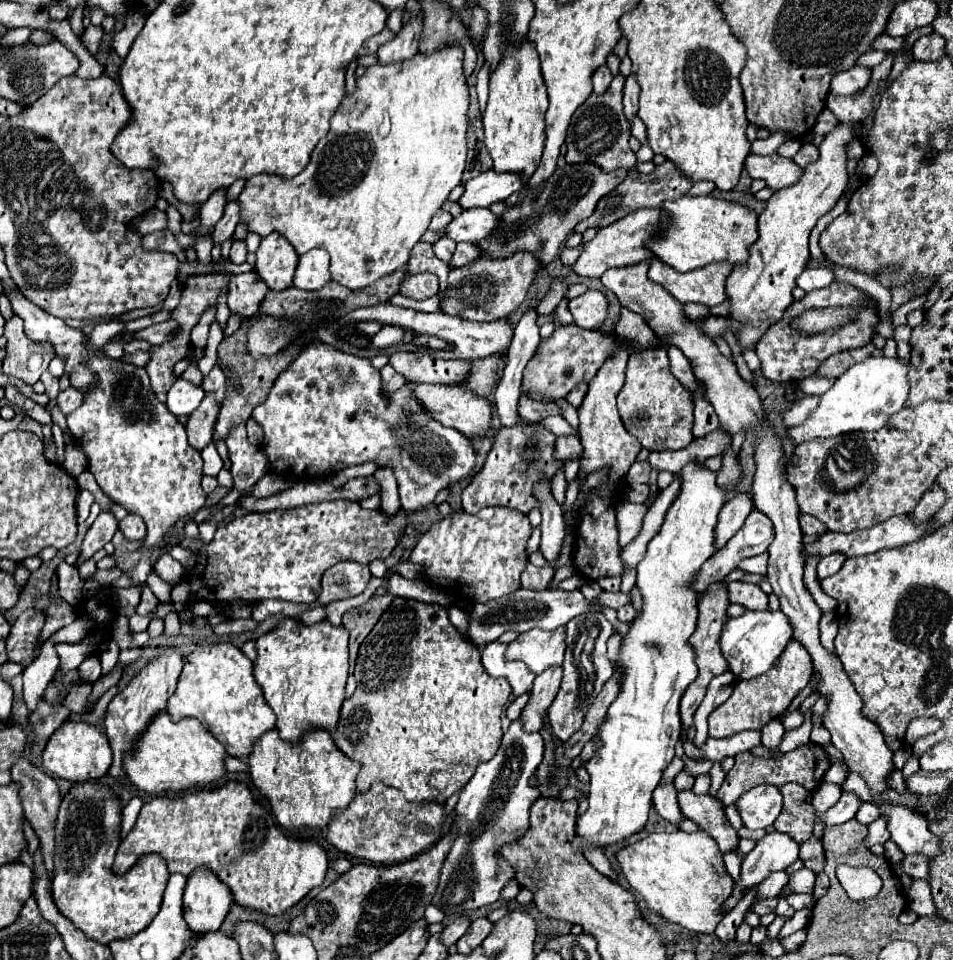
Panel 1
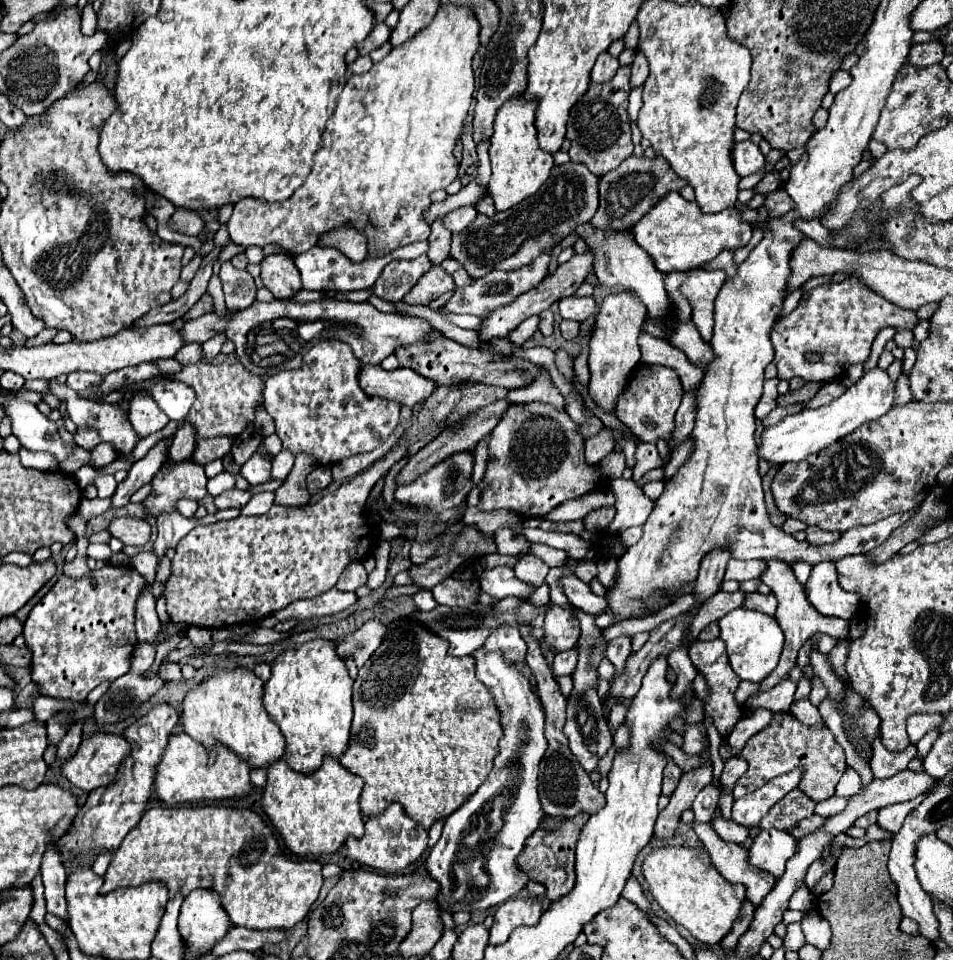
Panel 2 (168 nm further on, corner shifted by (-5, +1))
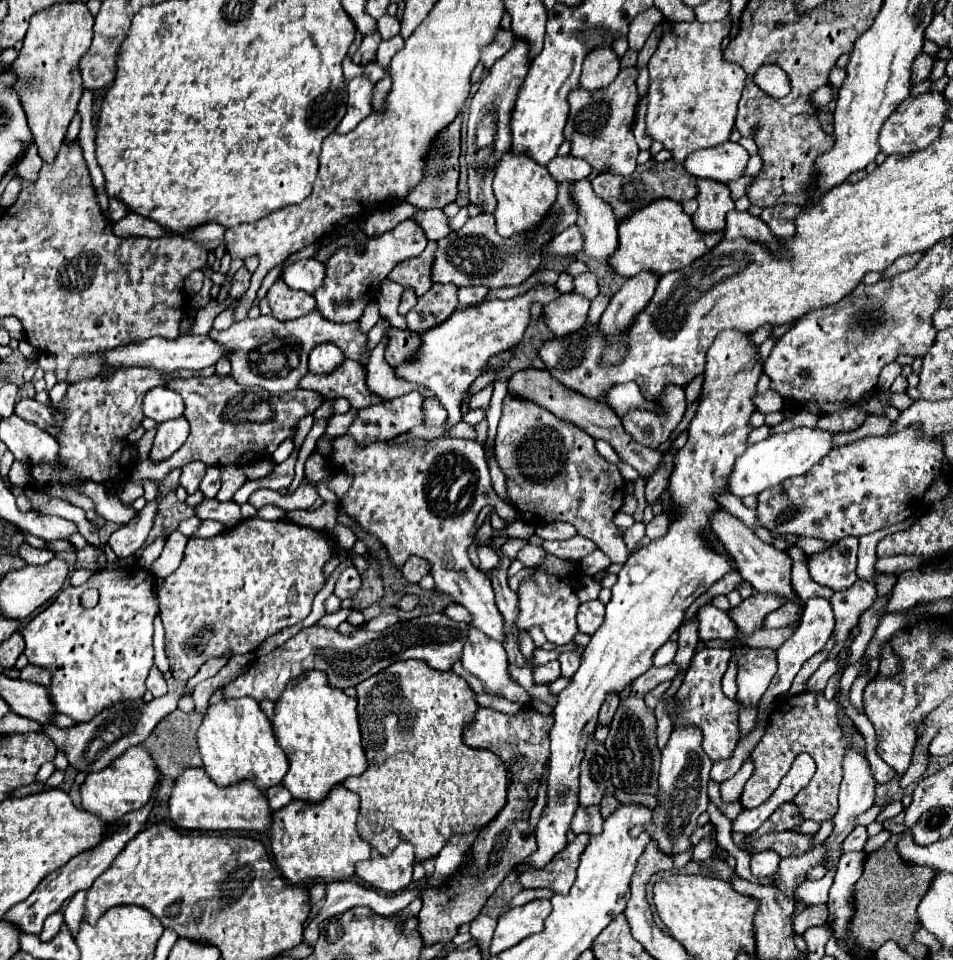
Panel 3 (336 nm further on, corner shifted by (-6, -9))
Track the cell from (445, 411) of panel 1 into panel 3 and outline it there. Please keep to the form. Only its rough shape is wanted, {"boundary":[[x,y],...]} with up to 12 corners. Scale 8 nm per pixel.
{"boundary":[[345,359],[327,375],[307,373],[299,389],[345,397],[355,409],[381,403],[365,369]]}

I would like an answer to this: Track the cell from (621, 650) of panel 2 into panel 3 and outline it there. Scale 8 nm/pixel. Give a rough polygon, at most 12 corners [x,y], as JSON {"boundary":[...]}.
{"boundary":[[607,699],[599,711],[599,725],[611,723],[619,699]]}

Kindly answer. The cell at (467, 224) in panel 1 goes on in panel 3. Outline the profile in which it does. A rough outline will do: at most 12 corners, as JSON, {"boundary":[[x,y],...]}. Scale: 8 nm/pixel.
{"boundary":[[441,209],[417,211],[411,219],[429,241],[451,233]]}

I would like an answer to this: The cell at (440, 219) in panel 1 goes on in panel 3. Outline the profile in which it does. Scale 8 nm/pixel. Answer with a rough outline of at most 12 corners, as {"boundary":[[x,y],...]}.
{"boundary":[[435,243],[391,271],[389,279],[411,287],[417,297],[431,283]]}

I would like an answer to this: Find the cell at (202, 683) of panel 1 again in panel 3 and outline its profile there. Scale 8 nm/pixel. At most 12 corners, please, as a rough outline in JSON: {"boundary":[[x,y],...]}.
{"boundary":[[249,697],[211,705],[197,741],[219,787],[267,791],[289,771]]}

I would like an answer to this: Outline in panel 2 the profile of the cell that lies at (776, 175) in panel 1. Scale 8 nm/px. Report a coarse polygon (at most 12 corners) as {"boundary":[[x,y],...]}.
{"boundary":[[756,143],[734,145],[734,169],[740,177],[760,173],[766,157]]}

